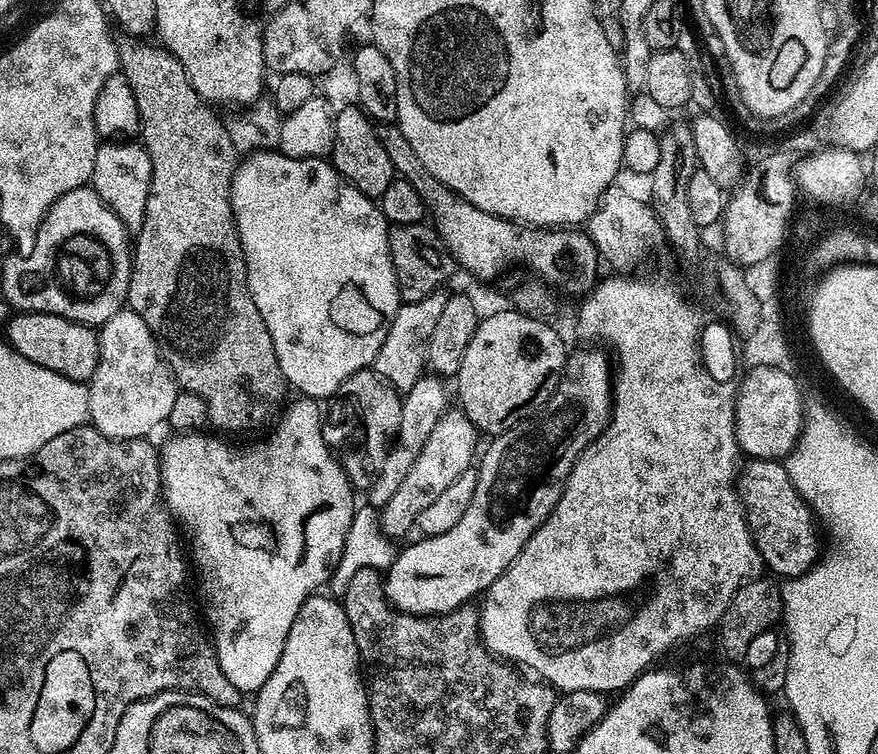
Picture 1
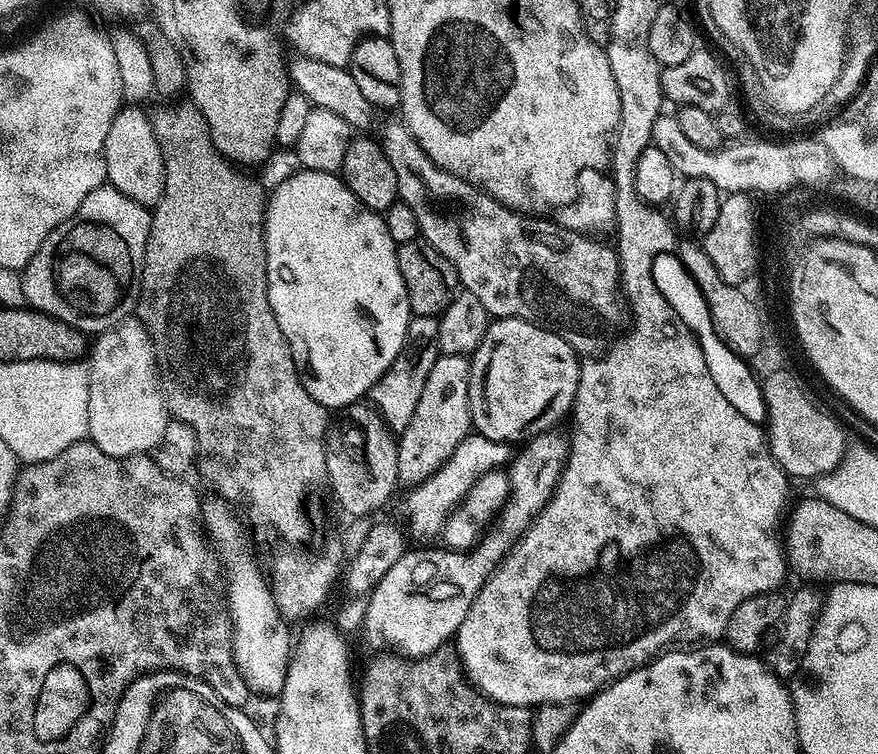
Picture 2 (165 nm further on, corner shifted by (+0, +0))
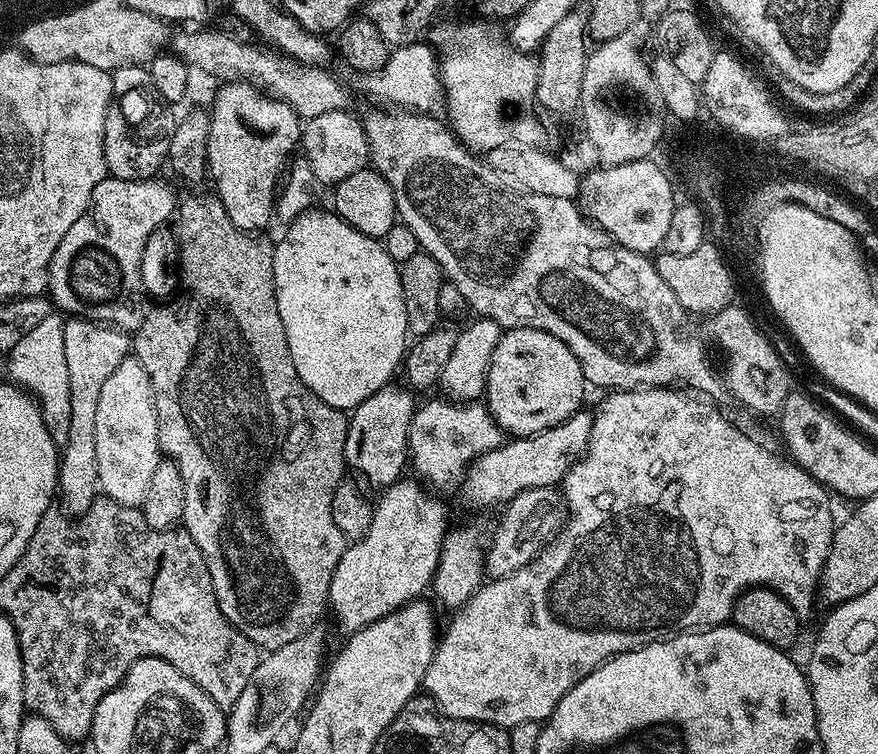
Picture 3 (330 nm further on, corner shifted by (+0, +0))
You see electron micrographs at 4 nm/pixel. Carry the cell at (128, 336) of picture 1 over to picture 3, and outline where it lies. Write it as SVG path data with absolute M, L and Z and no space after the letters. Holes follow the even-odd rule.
M126 359L106 378L102 398L98 398L98 478L100 492L107 499L128 508L143 505L150 478L154 478L154 470L162 459L156 437L159 429L150 374L136 359Z

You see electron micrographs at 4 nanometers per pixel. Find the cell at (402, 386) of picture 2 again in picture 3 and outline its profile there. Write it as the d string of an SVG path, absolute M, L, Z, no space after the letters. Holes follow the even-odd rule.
M389 382L374 394L370 394L366 402L351 409L348 416L344 463L351 471L353 468L360 472L359 479L365 485L373 484L376 490L389 488L395 480L401 479L403 472L400 471L406 468L410 460L408 435L418 400L411 396L413 393L407 387L404 388L399 388L396 382Z

